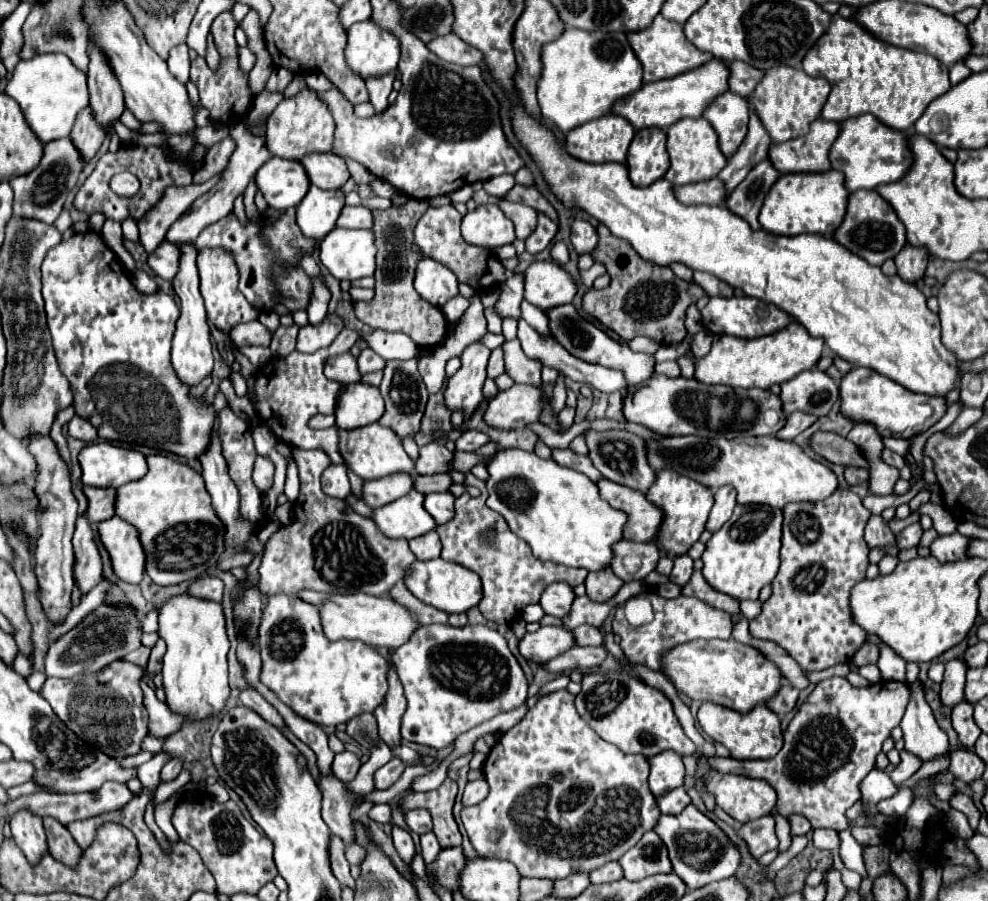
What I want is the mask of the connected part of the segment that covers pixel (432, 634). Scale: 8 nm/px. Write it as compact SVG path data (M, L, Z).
M444 624L420 626L408 644L392 652L390 662L396 668L398 680L404 686L404 696L408 700L406 712L402 716L402 730L400 730L402 738L436 750L450 746L460 734L494 718L496 714L522 706L528 698L528 680L518 660L512 656L504 636L500 636L496 630L488 626L480 624L478 626L466 624L462 628Z

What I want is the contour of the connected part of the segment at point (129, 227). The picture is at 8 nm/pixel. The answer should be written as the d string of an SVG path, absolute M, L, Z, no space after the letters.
M128 216L128 218L122 222L122 230L124 230L124 238L138 242L138 228L136 228L136 220L134 220L132 216Z

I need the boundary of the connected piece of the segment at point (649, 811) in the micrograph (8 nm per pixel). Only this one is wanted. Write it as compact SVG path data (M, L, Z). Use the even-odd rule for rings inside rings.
M558 690L558 692L550 692L546 696L540 696L536 706L530 708L526 712L526 716L514 728L510 728L508 732L504 732L500 736L500 740L494 744L494 748L490 750L490 754L484 762L484 778L490 784L490 794L486 796L484 802L470 806L470 808L462 808L462 824L466 828L466 834L472 842L472 846L476 848L476 852L480 856L510 860L520 870L522 876L558 880L558 878L566 878L574 872L588 874L610 860L618 860L624 852L628 852L642 838L644 832L652 830L656 826L656 820L660 818L660 808L656 804L654 794L648 788L648 758L640 756L640 754L620 752L620 748L616 748L614 744L608 744L596 732L592 732L592 728L578 716L578 712L574 708L574 696L568 690Z

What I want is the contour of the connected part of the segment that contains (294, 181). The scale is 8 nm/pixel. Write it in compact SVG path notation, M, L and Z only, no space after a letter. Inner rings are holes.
M276 156L256 172L254 180L268 206L274 210L294 208L310 186L300 162L280 160Z

